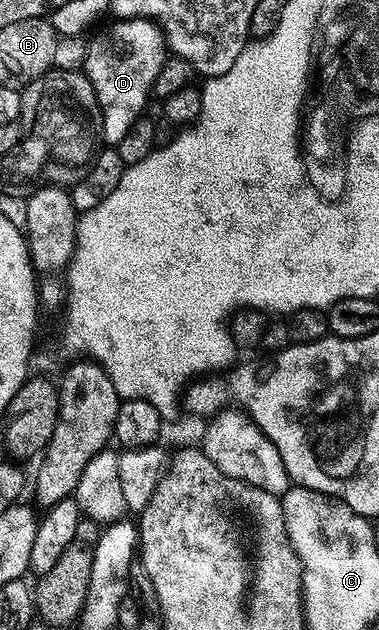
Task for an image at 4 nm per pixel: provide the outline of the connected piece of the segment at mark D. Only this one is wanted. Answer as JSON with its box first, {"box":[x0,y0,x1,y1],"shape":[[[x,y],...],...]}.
{"box":[82,18,166,146],"shape":[[[116,18],[111,22],[109,28],[102,29],[93,40],[87,41],[82,67],[98,98],[100,134],[108,146],[122,142],[126,130],[145,115],[144,107],[153,95],[155,78],[163,70],[166,59],[164,35],[152,21]]]}

